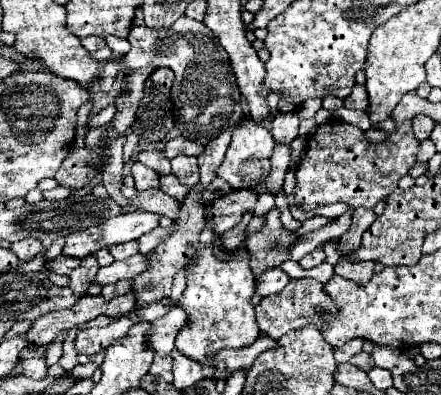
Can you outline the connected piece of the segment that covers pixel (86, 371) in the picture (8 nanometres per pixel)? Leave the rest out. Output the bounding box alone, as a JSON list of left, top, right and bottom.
[70,351,104,378]

